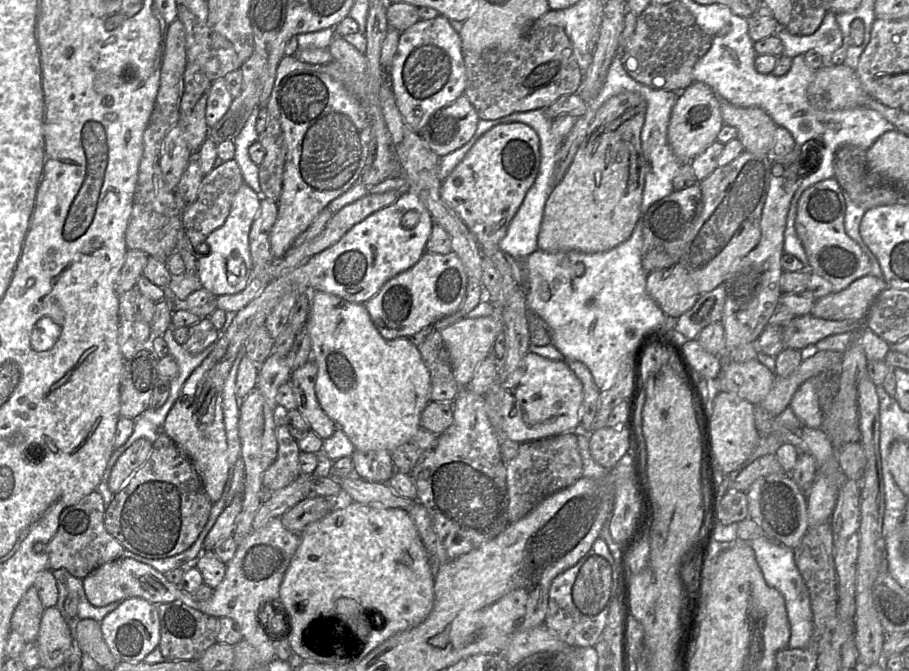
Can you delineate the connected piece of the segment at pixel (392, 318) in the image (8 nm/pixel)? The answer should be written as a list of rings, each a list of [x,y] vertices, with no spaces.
[[[425,251],[410,269],[388,280],[365,307],[379,333],[387,340],[411,337],[440,318],[454,313],[461,306],[468,277],[453,251],[437,254]]]

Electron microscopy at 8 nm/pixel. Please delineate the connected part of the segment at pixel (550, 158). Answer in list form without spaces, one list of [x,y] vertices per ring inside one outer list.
[[[533,110],[527,112],[520,112],[510,114],[508,116],[496,119],[496,120],[479,120],[477,128],[471,139],[464,144],[462,147],[457,150],[439,158],[438,163],[438,178],[440,181],[444,181],[450,173],[454,170],[454,168],[458,165],[458,163],[464,158],[466,153],[471,149],[471,147],[475,144],[475,142],[488,130],[493,128],[496,125],[504,124],[504,123],[523,123],[530,126],[538,135],[540,141],[540,167],[538,171],[538,175],[526,193],[526,196],[519,207],[518,211],[512,218],[506,235],[499,242],[499,249],[504,254],[509,254],[515,258],[519,262],[519,265],[522,269],[522,274],[524,276],[524,281],[526,282],[526,273],[524,271],[523,263],[524,260],[534,251],[538,249],[538,235],[540,232],[544,208],[546,202],[553,191],[553,170],[555,165],[555,157],[558,152],[559,146],[555,143],[555,140],[551,133],[551,125],[552,119],[548,117],[545,110]]]

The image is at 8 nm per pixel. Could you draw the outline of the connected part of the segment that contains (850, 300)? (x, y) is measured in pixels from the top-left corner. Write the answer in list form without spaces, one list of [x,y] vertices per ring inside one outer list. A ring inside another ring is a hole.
[[[866,275],[845,289],[816,300],[810,314],[830,321],[863,322],[871,303],[886,287],[883,278]]]

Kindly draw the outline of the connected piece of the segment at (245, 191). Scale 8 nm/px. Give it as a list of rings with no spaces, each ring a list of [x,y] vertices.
[[[244,182],[232,201],[224,224],[206,237],[208,253],[197,260],[197,275],[202,288],[217,297],[241,292],[252,278],[249,233],[260,210],[260,201],[261,195]]]

